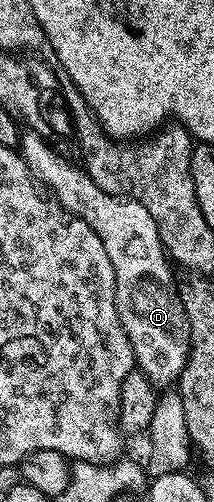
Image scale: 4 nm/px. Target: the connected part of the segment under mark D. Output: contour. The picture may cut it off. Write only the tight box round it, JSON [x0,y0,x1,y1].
[18,132,191,387]

